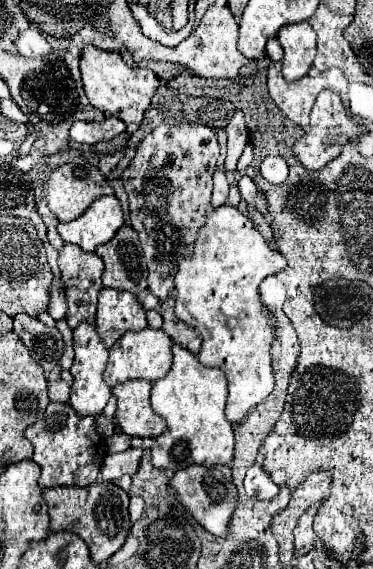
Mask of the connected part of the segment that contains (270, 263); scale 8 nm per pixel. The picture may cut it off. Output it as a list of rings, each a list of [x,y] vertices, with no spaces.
[[[234,206],[208,212],[206,226],[194,246],[194,254],[178,266],[176,316],[202,336],[200,362],[224,370],[228,378],[226,418],[238,424],[274,388],[270,348],[276,338],[276,322],[260,300],[260,282],[286,268],[286,258],[274,252],[252,220]]]

